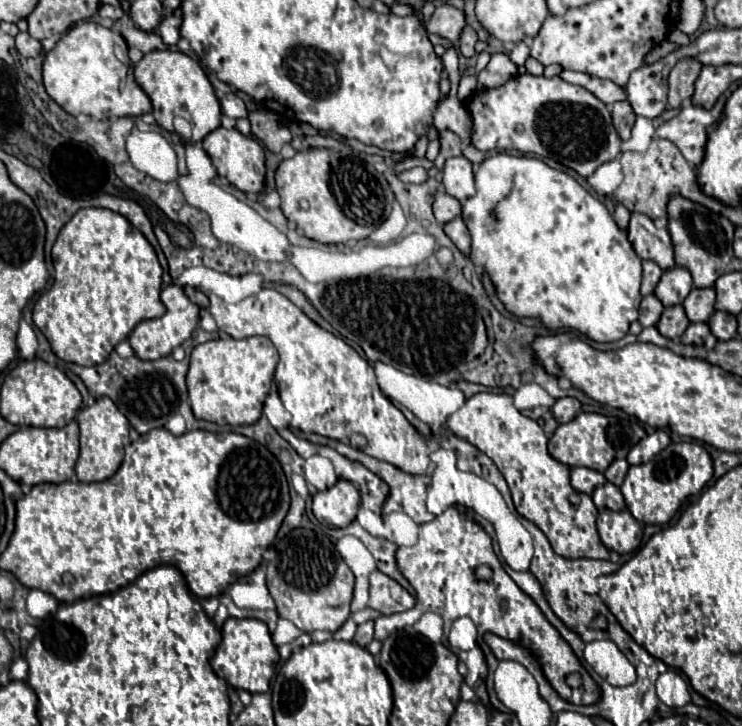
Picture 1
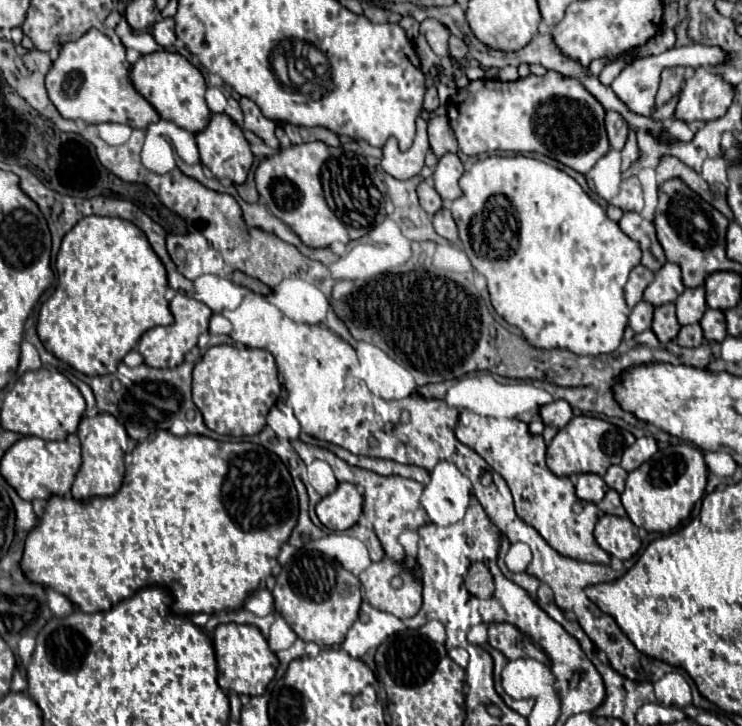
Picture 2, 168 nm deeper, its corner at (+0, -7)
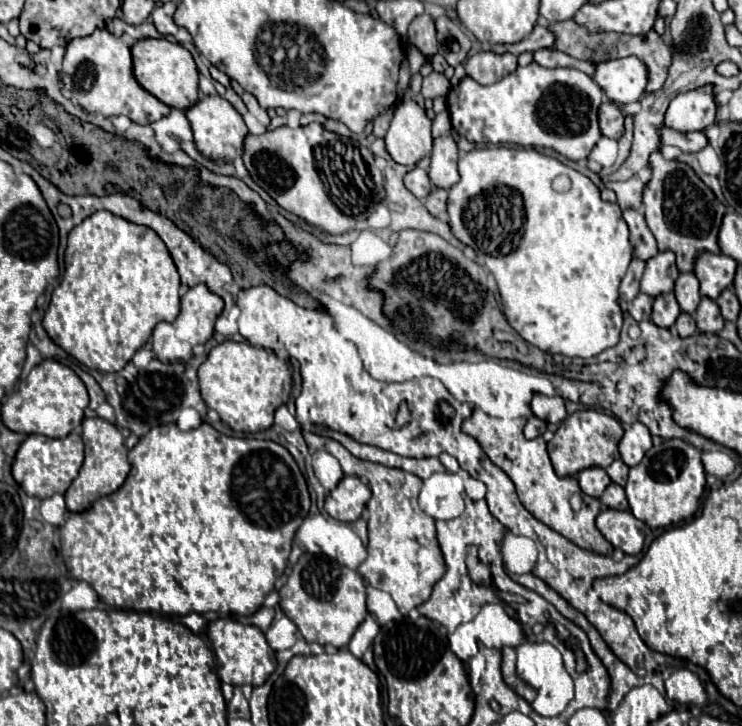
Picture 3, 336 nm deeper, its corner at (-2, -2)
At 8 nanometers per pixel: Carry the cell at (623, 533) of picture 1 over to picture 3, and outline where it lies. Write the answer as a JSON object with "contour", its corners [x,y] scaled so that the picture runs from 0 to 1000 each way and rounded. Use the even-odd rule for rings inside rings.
{"contour":[[[815,700],[805,711],[805,727],[818,747],[840,758],[842,763],[861,763],[867,755],[869,738],[864,722],[848,702],[837,705],[837,702]]]}

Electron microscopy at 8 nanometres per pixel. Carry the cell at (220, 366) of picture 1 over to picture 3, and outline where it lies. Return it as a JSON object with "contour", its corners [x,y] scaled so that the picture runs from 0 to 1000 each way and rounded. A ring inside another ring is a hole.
{"contour":[[[303,468],[292,474],[268,504],[271,548],[282,565],[290,565],[301,584],[317,595],[349,595],[368,584],[368,567],[384,556],[392,540],[392,510],[357,479],[333,471]]]}

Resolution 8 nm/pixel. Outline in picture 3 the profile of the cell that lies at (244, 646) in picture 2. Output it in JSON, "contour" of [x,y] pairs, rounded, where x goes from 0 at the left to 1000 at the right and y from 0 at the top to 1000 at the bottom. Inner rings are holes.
{"contour":[[[295,851],[282,860],[282,882],[292,906],[292,928],[298,939],[314,945],[352,945],[371,923],[371,901],[363,893],[357,873],[338,860],[325,860],[314,851]]]}

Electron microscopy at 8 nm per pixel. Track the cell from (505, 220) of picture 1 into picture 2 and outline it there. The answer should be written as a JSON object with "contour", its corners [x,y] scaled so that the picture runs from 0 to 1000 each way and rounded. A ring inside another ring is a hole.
{"contour":[[[718,216],[646,219],[621,241],[619,255],[624,269],[608,277],[608,293],[635,365],[656,384],[667,428],[702,453],[724,481],[764,481],[775,489],[826,486],[848,445],[850,426],[840,412],[840,395],[850,371],[861,365],[861,335],[848,329],[772,244]]]}

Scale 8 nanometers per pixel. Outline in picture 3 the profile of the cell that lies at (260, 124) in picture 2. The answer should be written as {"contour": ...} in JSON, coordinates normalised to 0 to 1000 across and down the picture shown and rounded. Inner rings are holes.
{"contour":[[[311,113],[311,118],[314,118],[314,124],[325,132],[325,138],[327,138],[327,140],[330,140],[330,146],[333,146],[333,152],[336,152],[336,154],[338,154],[338,157],[352,168],[352,171],[357,171],[357,174],[360,174],[360,171],[363,171],[363,160],[360,160],[360,154],[349,146],[346,135],[344,135],[341,129],[336,129],[333,124],[327,124],[319,113]]]}

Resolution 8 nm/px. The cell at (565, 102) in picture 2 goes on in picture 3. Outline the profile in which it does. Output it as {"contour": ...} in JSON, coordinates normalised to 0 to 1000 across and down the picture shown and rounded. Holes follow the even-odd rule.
{"contour":[[[724,85],[699,91],[691,102],[662,118],[648,118],[627,105],[602,129],[611,179],[632,196],[745,204],[772,223],[791,220],[813,187],[805,163],[810,140],[813,124],[783,96],[732,94]]]}

